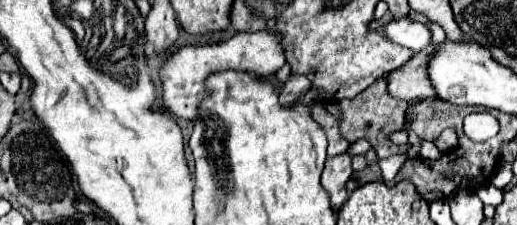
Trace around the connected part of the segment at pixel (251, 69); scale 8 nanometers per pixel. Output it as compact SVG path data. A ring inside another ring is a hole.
M240 32L234 38L218 44L204 46L182 46L172 52L160 66L158 74L162 80L162 102L160 106L184 120L198 118L198 106L208 96L206 78L220 70L240 70L256 78L266 78L276 74L286 64L284 50L280 44L280 34L276 32Z

